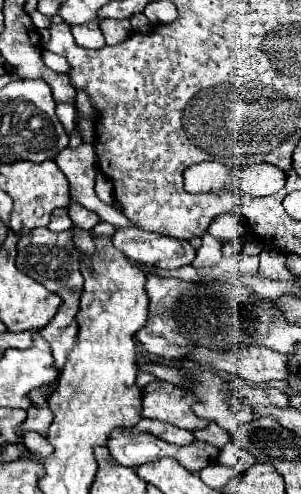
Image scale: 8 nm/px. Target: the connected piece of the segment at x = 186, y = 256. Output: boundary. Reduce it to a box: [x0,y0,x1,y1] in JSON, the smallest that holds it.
[112,227,201,269]

